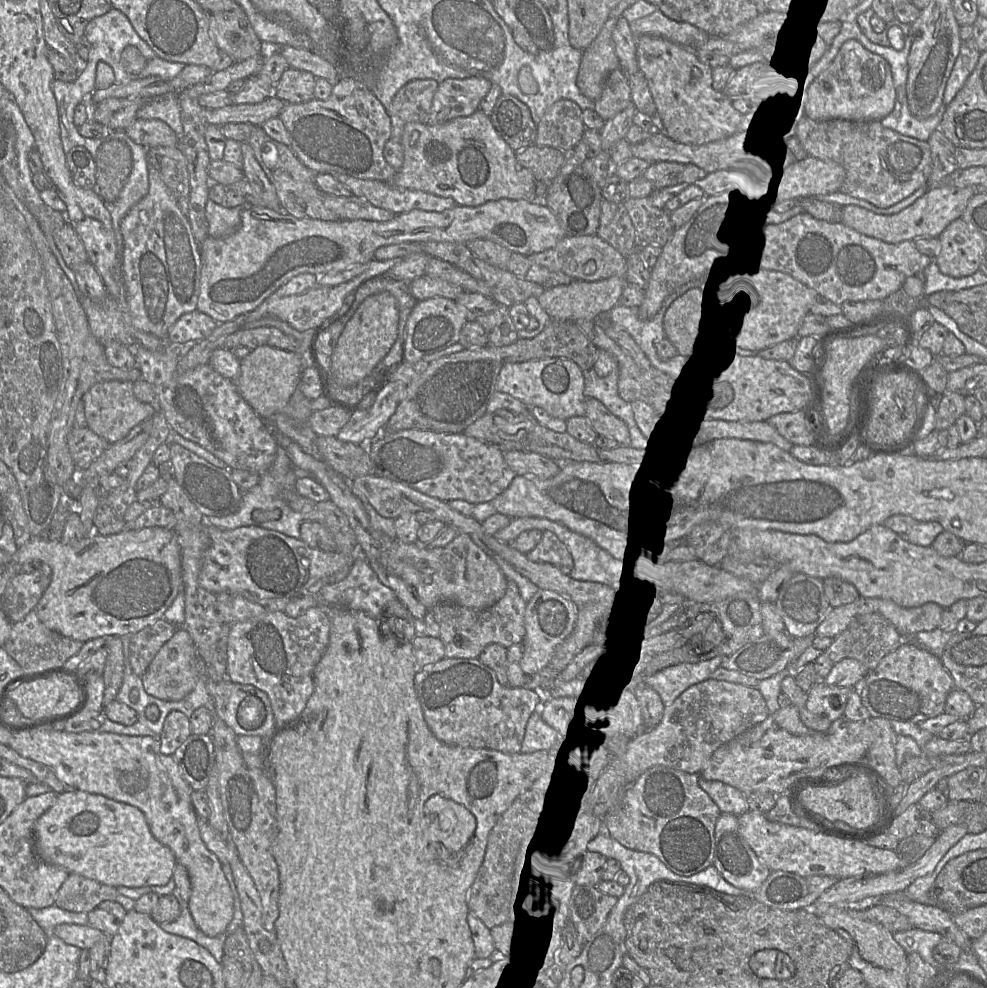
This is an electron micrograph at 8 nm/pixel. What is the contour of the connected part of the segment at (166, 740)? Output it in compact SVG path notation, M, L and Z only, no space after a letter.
M171 711L160 734L161 753L172 756L191 734L189 718L180 711Z

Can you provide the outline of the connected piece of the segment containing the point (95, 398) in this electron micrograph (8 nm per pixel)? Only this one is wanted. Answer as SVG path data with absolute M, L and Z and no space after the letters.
M110 380L94 384L82 398L86 425L95 434L105 439L109 445L124 439L140 423L149 420L156 407L139 401L133 392L134 383Z

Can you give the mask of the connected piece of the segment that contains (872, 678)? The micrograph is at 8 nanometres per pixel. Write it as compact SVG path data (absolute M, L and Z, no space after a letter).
M906 641L887 654L875 669L867 671L852 689L859 694L863 705L872 717L921 723L945 712L947 696L954 688L956 688L954 680L939 657L913 641Z

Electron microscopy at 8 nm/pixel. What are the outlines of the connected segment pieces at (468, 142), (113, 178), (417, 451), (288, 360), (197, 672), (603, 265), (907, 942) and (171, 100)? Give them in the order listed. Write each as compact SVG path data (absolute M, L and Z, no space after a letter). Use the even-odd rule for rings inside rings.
M480 109L470 116L458 117L442 124L407 123L403 129L401 143L404 163L391 181L391 184L398 188L451 198L458 206L466 207L476 207L500 199L538 201L535 187L537 180L528 169L517 162L516 152L498 134L489 115Z
M107 140L99 147L95 162L95 191L105 203L113 203L131 173L131 150L120 140Z
M405 429L378 438L365 447L374 464L375 475L446 502L456 499L474 505L491 502L516 476L505 462L502 450L464 433Z
M259 346L240 358L240 374L235 386L251 408L265 421L284 410L298 386L306 361L298 352Z
M177 628L174 636L157 652L141 678L147 694L164 701L179 701L205 677L205 662L199 656L191 635L183 628Z
M597 234L564 236L554 247L531 254L528 257L533 262L546 267L550 272L562 272L574 280L597 281L612 276L620 276L625 279L626 256L618 252Z
M912 927L906 931L895 932L894 938L907 954L912 952L918 953L925 962L933 967L940 966L933 957L933 949L942 938L939 933Z
M167 93L163 96L146 100L137 117L141 119L158 119L166 123L178 138L183 135L181 113L176 93Z

